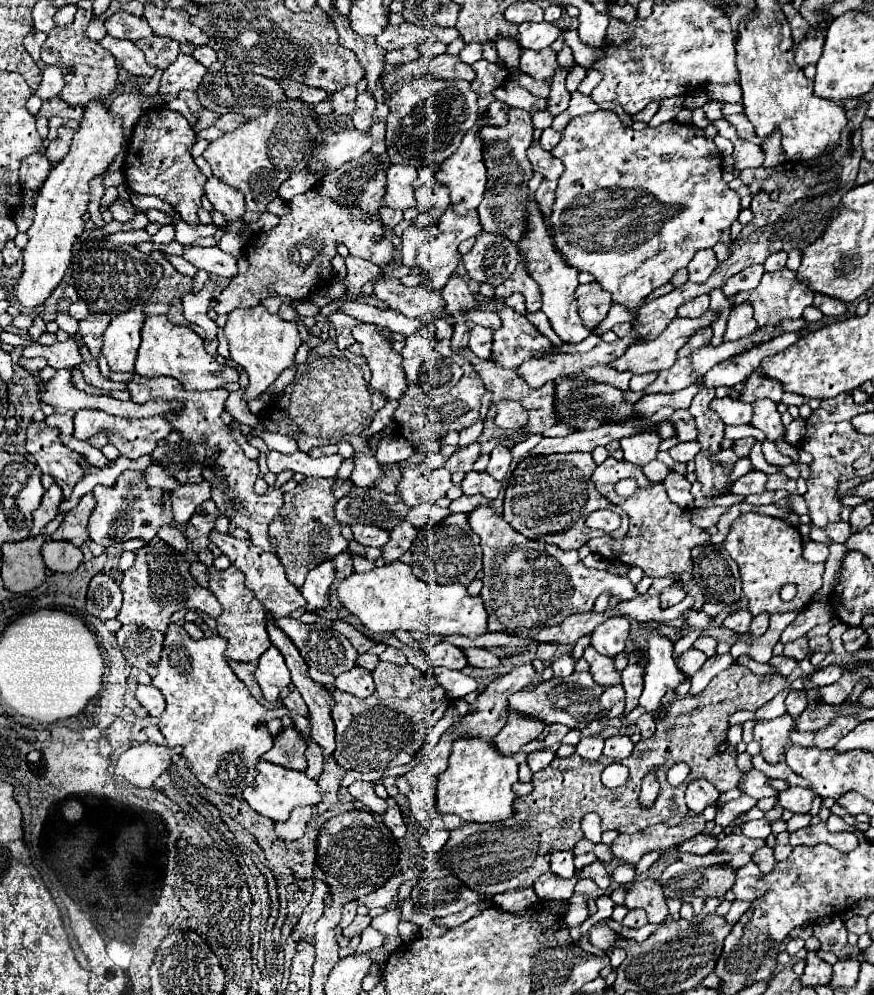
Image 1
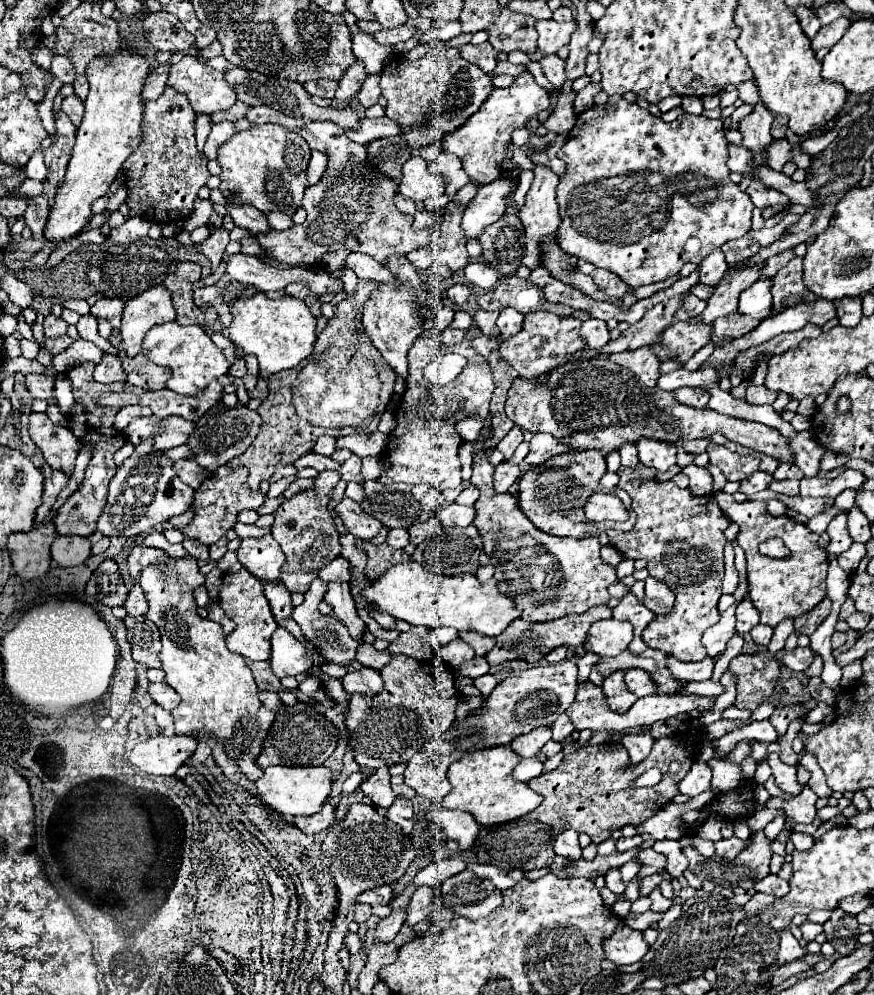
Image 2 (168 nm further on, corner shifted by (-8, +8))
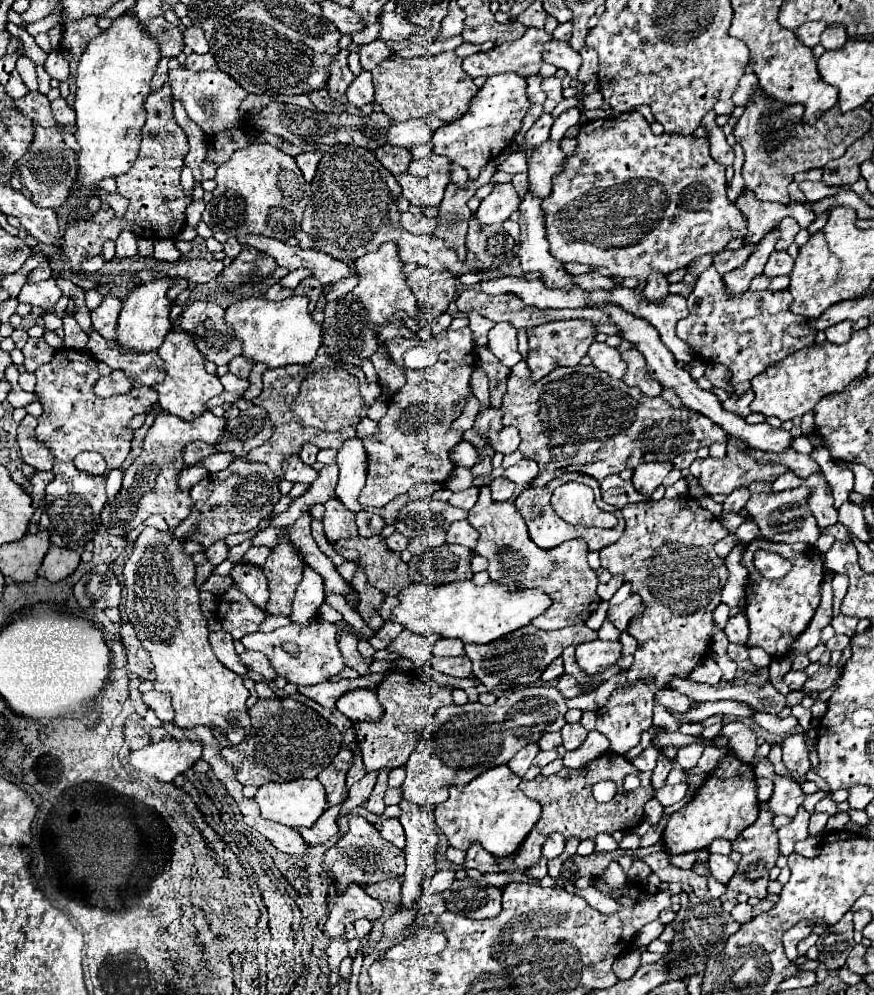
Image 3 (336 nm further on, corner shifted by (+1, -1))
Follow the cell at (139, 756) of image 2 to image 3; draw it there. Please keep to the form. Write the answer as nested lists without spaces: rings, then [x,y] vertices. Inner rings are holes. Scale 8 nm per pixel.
[[[162,739],[134,751],[130,763],[142,773],[156,777],[162,783],[170,783],[176,775],[188,771],[200,757],[202,745],[198,741]]]

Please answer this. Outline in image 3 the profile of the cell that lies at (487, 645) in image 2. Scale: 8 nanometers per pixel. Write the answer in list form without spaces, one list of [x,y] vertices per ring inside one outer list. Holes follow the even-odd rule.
[[[440,639],[434,647],[436,655],[444,655],[444,657],[458,657],[464,655],[464,643],[458,639]]]

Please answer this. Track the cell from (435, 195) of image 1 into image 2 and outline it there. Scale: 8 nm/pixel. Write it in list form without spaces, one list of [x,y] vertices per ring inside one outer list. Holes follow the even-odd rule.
[[[441,152],[439,158],[429,164],[429,168],[431,168],[431,172],[443,176],[443,180],[447,184],[447,196],[449,198],[453,198],[465,184],[471,182],[469,176],[465,174],[461,162],[455,156],[447,154],[447,152]]]

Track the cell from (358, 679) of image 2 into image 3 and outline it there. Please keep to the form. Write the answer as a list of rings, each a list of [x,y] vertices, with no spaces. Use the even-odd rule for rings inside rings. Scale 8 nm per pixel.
[[[356,689],[346,693],[338,699],[336,709],[344,713],[350,721],[380,721],[382,719],[382,705],[376,699],[374,691]]]

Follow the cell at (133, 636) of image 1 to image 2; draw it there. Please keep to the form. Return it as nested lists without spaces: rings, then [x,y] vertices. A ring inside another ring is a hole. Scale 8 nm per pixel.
[[[125,616],[123,618],[127,626],[129,644],[133,650],[133,660],[143,662],[147,668],[161,668],[159,652],[161,652],[161,636],[159,628],[147,620],[147,616]]]

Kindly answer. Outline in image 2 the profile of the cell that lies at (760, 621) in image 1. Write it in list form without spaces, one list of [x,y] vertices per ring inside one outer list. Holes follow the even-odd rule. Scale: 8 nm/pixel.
[[[757,624],[755,628],[751,628],[749,634],[751,634],[751,638],[753,638],[757,644],[767,646],[769,640],[771,640],[771,636],[773,636],[773,628],[771,628],[771,626],[765,626],[765,624]]]

